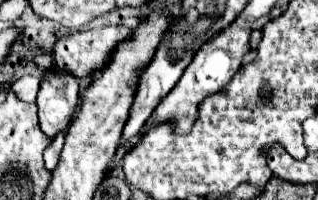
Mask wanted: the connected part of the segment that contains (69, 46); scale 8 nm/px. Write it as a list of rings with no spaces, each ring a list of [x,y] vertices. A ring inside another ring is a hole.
[[[123,25],[104,26],[62,36],[54,46],[56,68],[70,70],[78,78],[86,80],[90,72],[102,68],[116,44],[128,36],[130,28]]]

